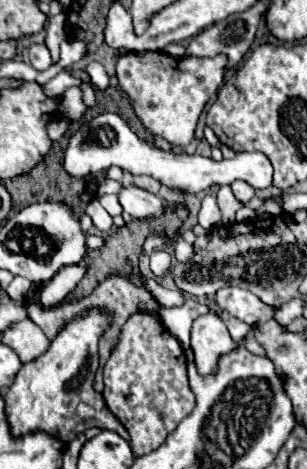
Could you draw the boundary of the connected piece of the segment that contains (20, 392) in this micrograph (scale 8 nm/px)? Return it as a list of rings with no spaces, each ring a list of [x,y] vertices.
[[[89,310],[87,314],[77,316],[73,322],[69,322],[43,356],[21,366],[13,386],[9,386],[3,394],[5,412],[9,412],[9,428],[13,428],[13,436],[25,436],[25,432],[49,432],[63,444],[69,444],[77,436],[75,408],[79,402],[87,402],[97,410],[95,426],[117,432],[121,438],[129,440],[123,424],[107,410],[103,396],[93,390],[93,376],[99,366],[97,342],[107,326],[109,318],[105,312]]]

